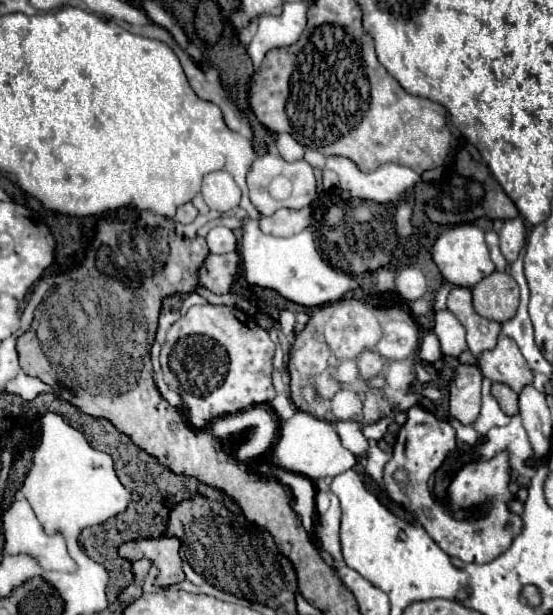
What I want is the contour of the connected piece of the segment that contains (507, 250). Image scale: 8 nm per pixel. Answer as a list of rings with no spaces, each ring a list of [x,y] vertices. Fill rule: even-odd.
[[[509,219],[505,221],[503,229],[499,231],[499,239],[501,239],[501,253],[507,259],[507,263],[513,263],[519,255],[519,249],[523,245],[525,239],[525,227],[523,227],[523,219]]]

